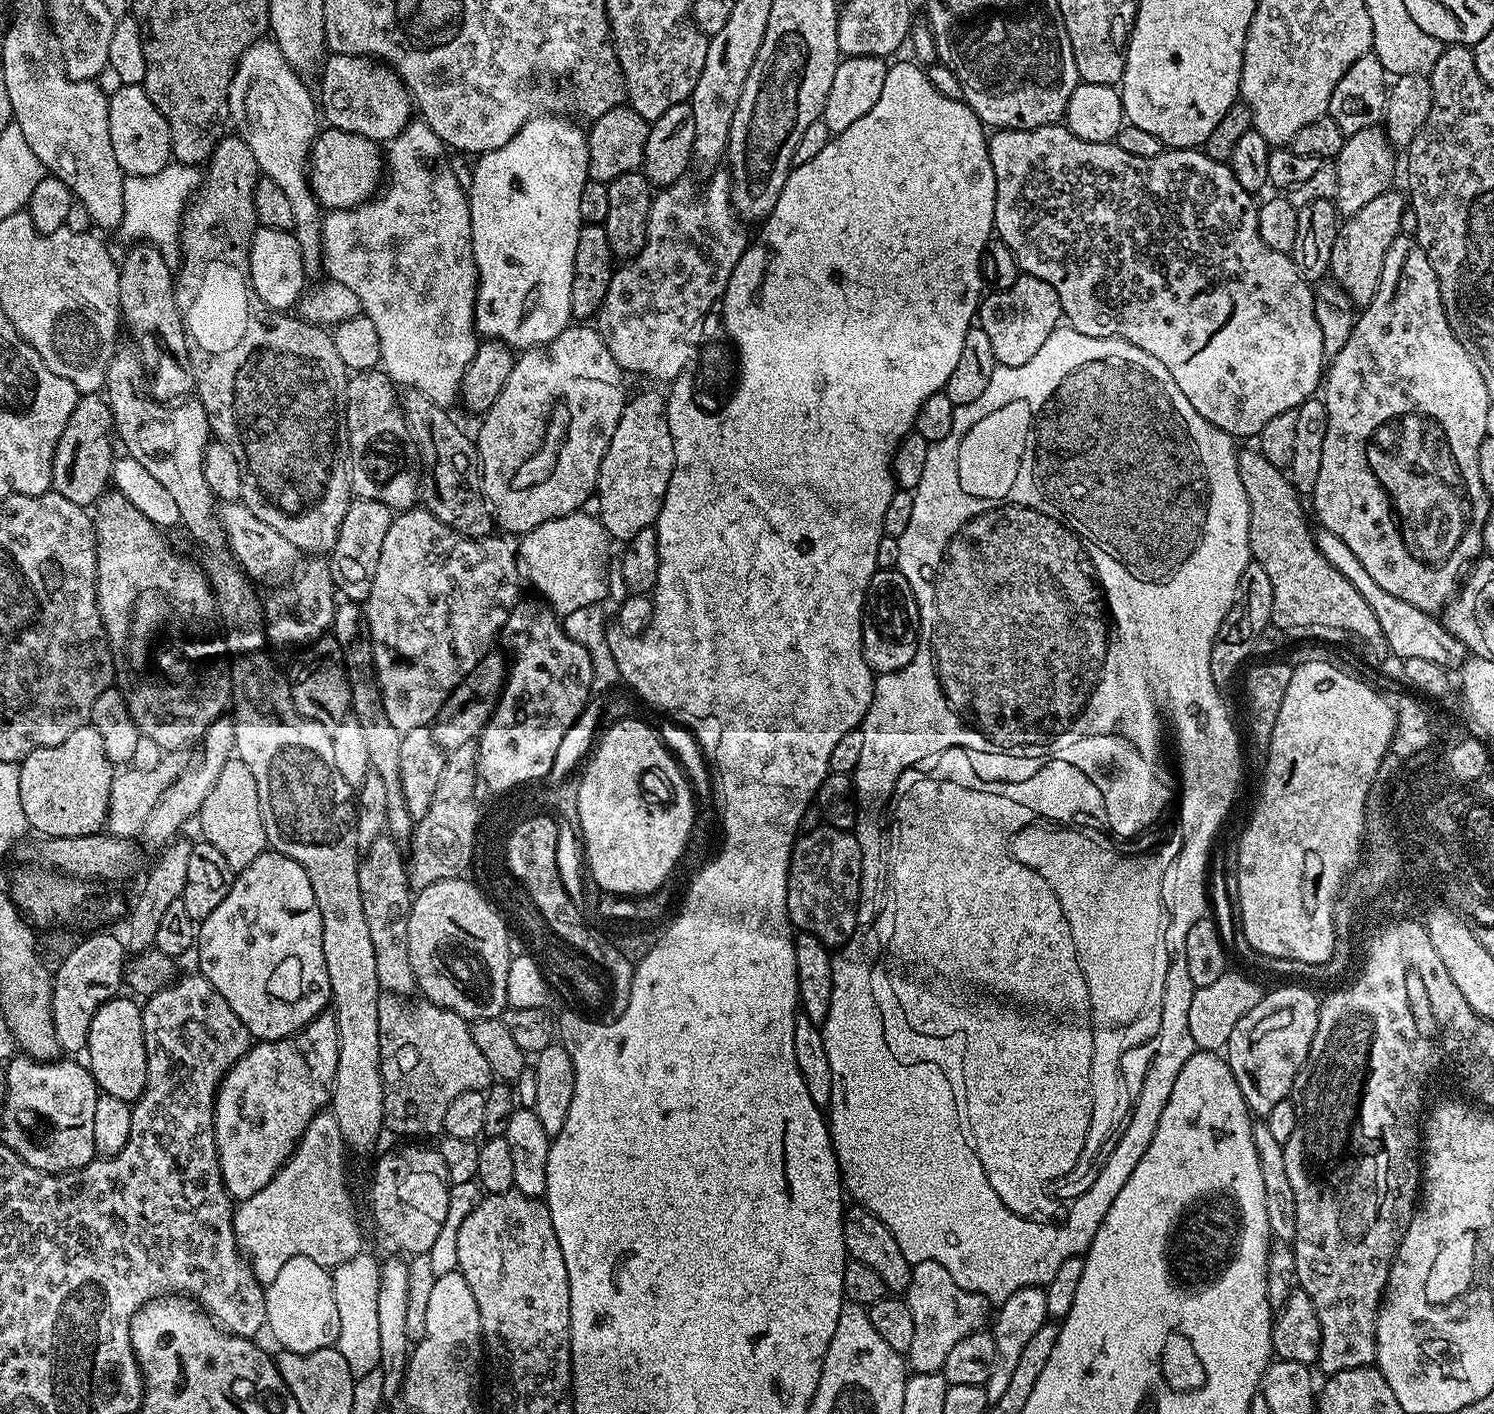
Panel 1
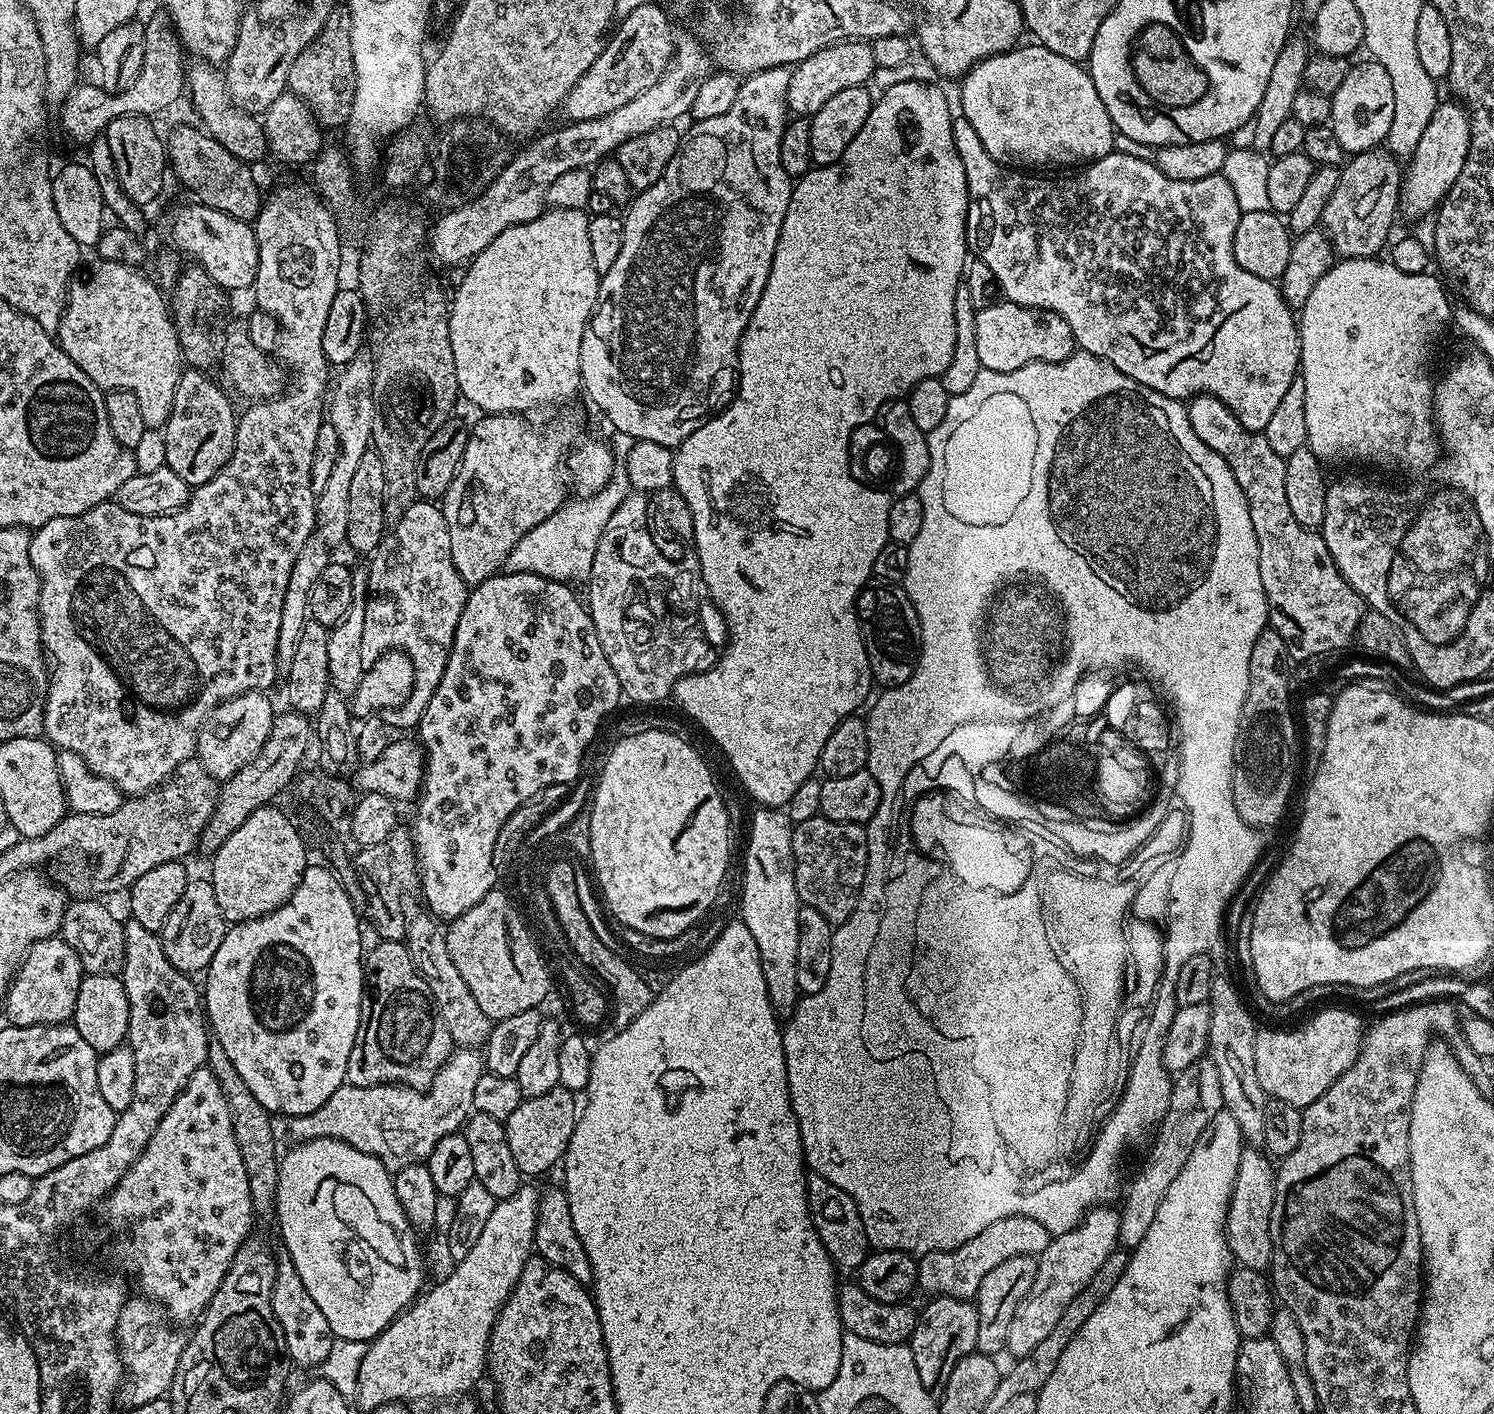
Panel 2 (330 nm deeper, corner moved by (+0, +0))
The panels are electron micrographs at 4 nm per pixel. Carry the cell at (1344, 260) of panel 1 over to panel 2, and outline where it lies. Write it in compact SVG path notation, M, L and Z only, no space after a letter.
M1437 103L1430 118L1430 126L1426 126L1421 141L1412 152L1412 165L1406 168L1406 179L1402 184L1403 211L1431 213L1454 186L1458 174L1462 174L1462 166L1470 150L1472 117L1468 115L1468 109L1463 103L1452 103L1456 104Z

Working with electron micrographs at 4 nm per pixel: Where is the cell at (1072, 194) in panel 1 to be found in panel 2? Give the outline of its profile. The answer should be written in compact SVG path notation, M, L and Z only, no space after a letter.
M962 114L953 119L952 133L958 158L962 160L962 170L966 170L968 251L975 259L990 266L1003 299L1012 300L1027 308L1041 308L1058 314L1066 322L1066 326L1070 326L1077 345L1083 351L1110 362L1119 372L1134 378L1134 382L1150 386L1150 390L1158 390L1158 394L1166 394L1181 402L1201 394L1216 396L1236 415L1238 422L1246 426L1246 430L1263 433L1265 426L1270 423L1270 417L1274 415L1278 402L1282 402L1286 390L1290 390L1290 382L1298 378L1300 329L1297 317L1285 302L1279 287L1273 281L1257 278L1255 274L1249 274L1248 271L1242 270L1242 266L1238 266L1234 258L1234 230L1238 230L1241 211L1238 198L1234 198L1234 186L1230 186L1230 182L1226 182L1222 174L1194 182L1178 182L1174 178L1166 178L1166 174L1159 172L1151 159L1143 160L1140 156L1113 150L1108 156L1087 165L1083 169L1084 176L1047 180L1044 174L1023 176L1020 172L1011 172L1011 167L990 158L990 154L986 154L986 146L978 142L974 126L970 126L970 122L966 122Z

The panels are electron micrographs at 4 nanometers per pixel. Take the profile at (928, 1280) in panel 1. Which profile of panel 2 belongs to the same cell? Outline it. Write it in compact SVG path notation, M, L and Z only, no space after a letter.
M1015 1215L1001 1218L991 1223L974 1238L970 1238L964 1245L954 1249L927 1252L918 1260L918 1284L921 1289L932 1292L933 1297L949 1296L959 1300L972 1300L977 1290L982 1286L982 1278L994 1266L1006 1262L1006 1258L1015 1256L1035 1256L1046 1250L1046 1246L1053 1236L1048 1233L1046 1226L1034 1218L1024 1215Z

